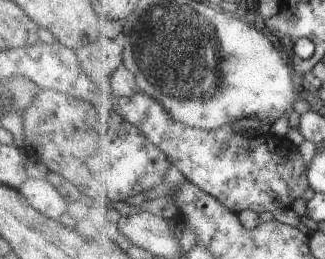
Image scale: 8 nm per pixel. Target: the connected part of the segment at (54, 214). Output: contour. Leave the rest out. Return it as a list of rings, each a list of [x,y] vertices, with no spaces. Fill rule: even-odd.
[[[26,178],[17,190],[27,204],[43,216],[53,220],[65,219],[69,203],[46,179]]]

